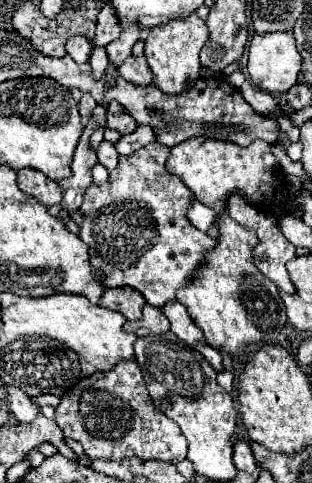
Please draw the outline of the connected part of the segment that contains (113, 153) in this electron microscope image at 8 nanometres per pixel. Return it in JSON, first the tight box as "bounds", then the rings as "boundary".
{"bounds":[98,141,118,171],"boundary":[[[102,141],[102,143],[100,143],[100,147],[98,147],[98,161],[100,161],[108,171],[112,171],[112,169],[116,167],[116,163],[118,163],[118,151],[114,149],[112,143],[108,143],[108,141]]]}

